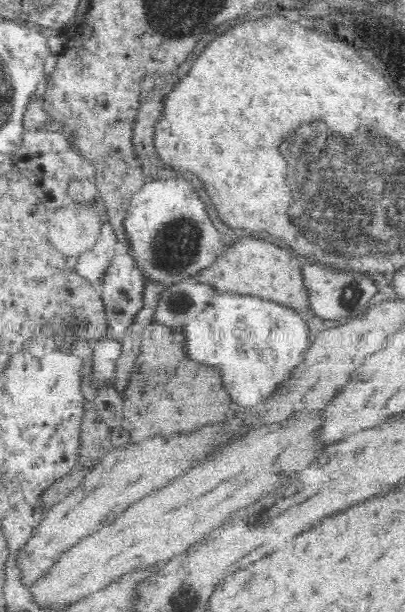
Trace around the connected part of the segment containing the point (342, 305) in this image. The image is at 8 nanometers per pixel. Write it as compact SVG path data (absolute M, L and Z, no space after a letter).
M302 260L300 266L302 282L307 292L309 313L323 320L343 321L344 318L357 317L365 311L370 299L378 291L374 282L365 279L363 275L366 274L359 271L345 273L337 271L332 266L311 265Z

